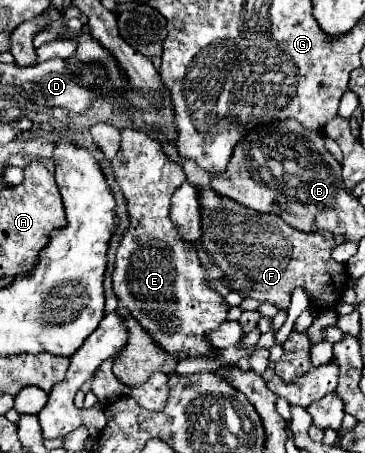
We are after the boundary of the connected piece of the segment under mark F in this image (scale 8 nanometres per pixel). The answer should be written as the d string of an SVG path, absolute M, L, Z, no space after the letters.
M199 185L199 191L199 201L203 201L203 235L199 247L207 251L211 261L225 273L225 281L233 291L257 301L269 301L279 311L289 309L291 293L297 287L307 291L313 311L325 311L339 305L343 297L343 269L345 289L349 271L347 265L341 265L331 257L331 251L345 243L343 237L335 237L333 233L297 231L281 217L255 213L229 197L221 197L209 185Z

